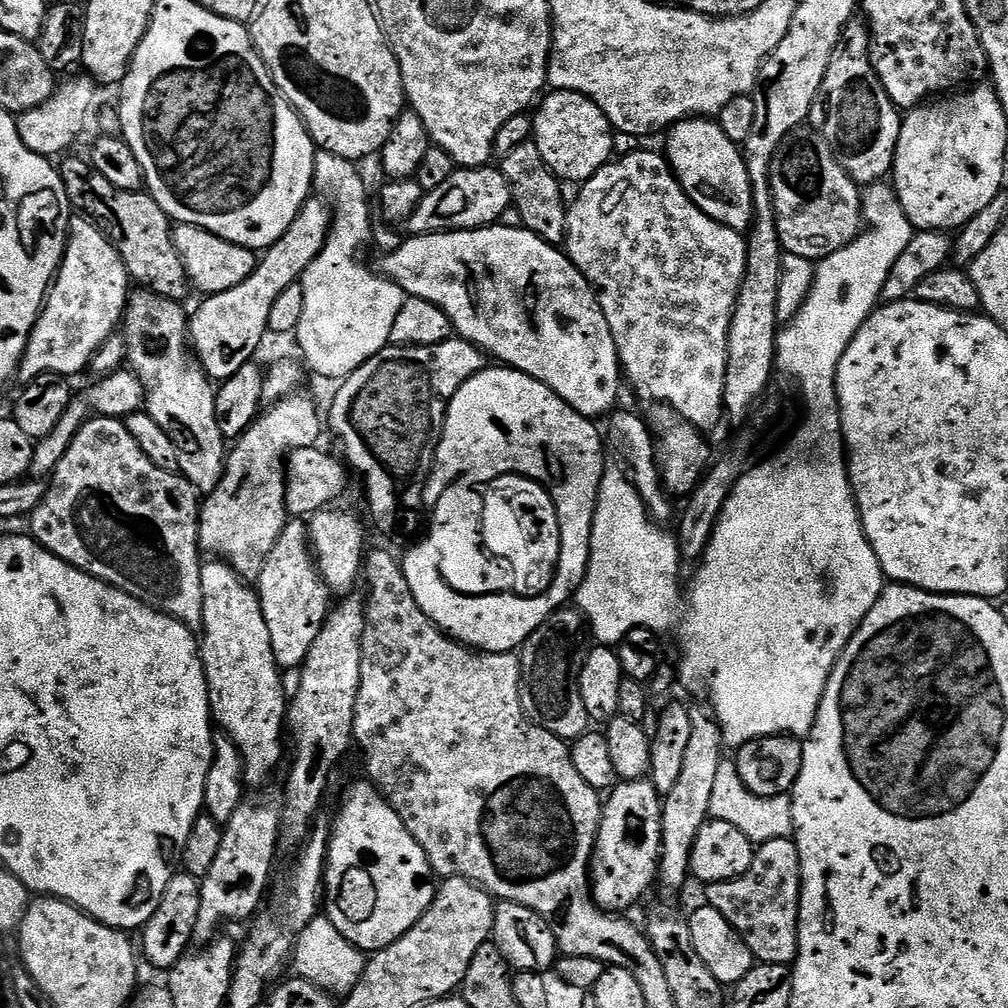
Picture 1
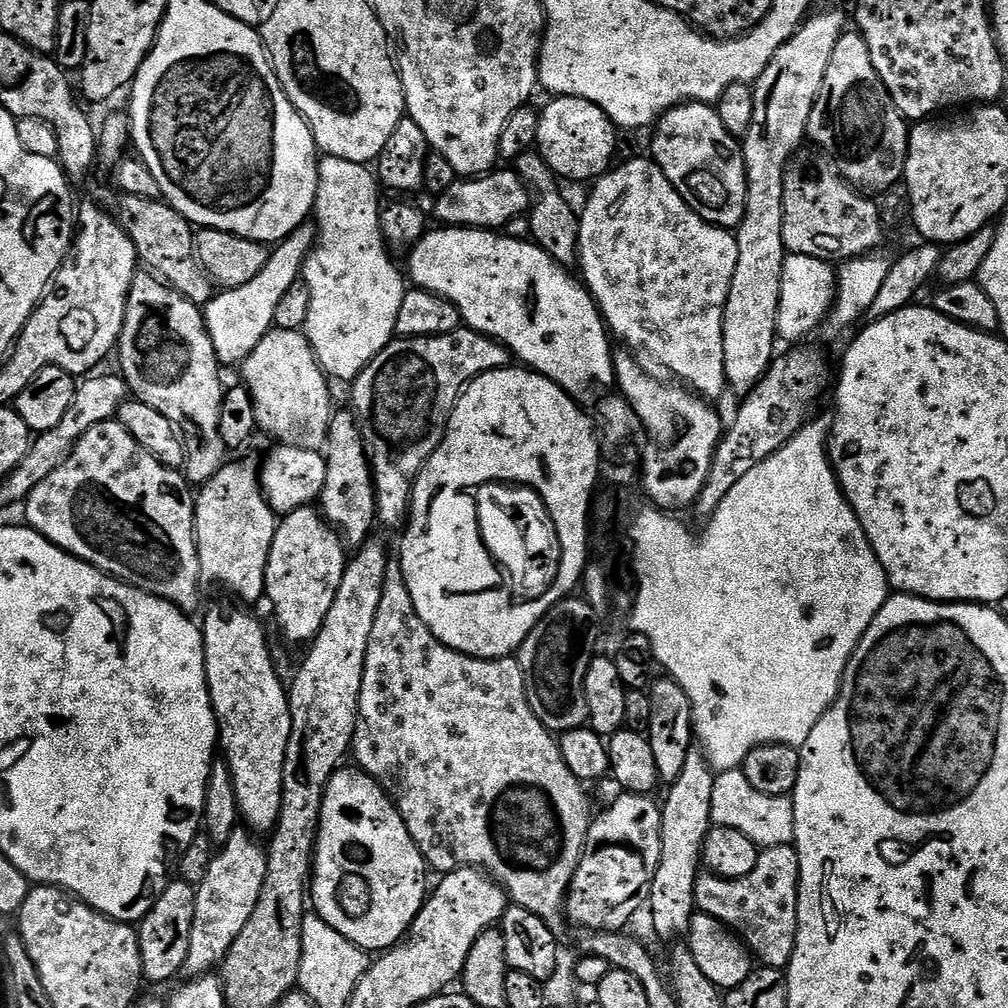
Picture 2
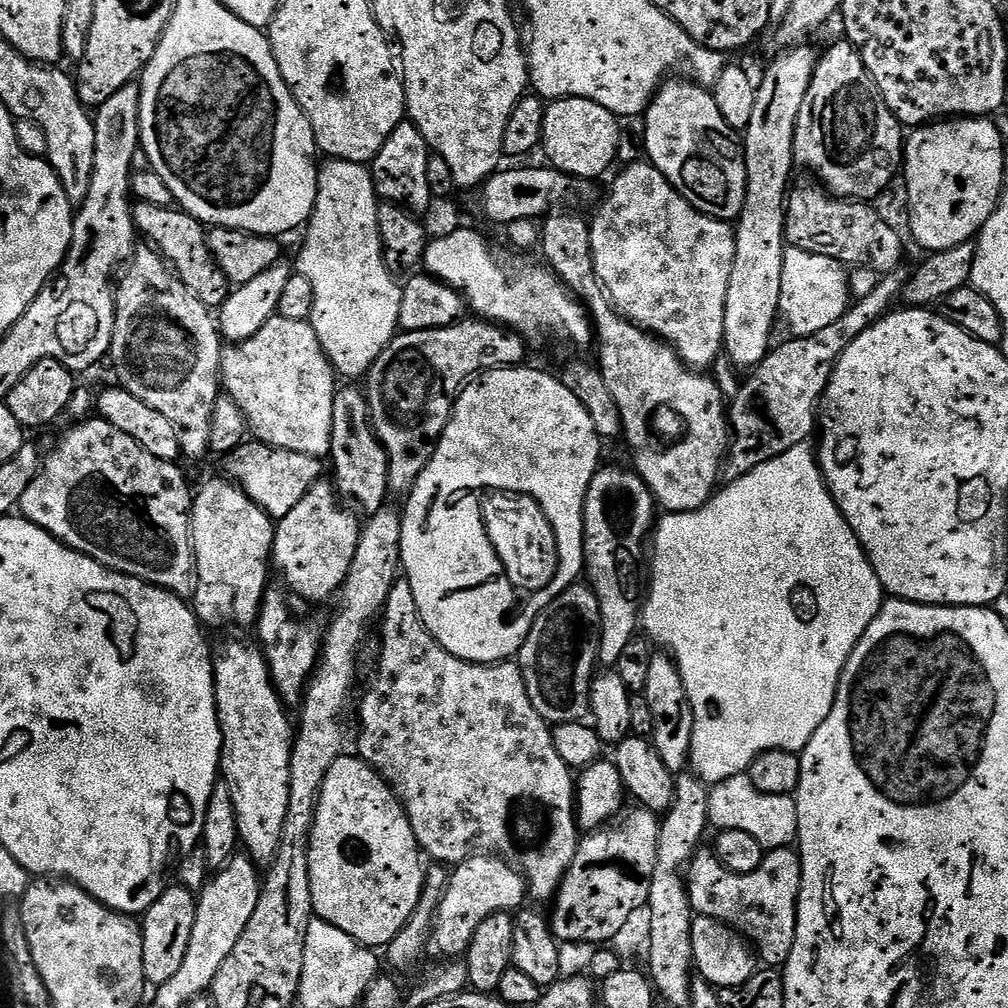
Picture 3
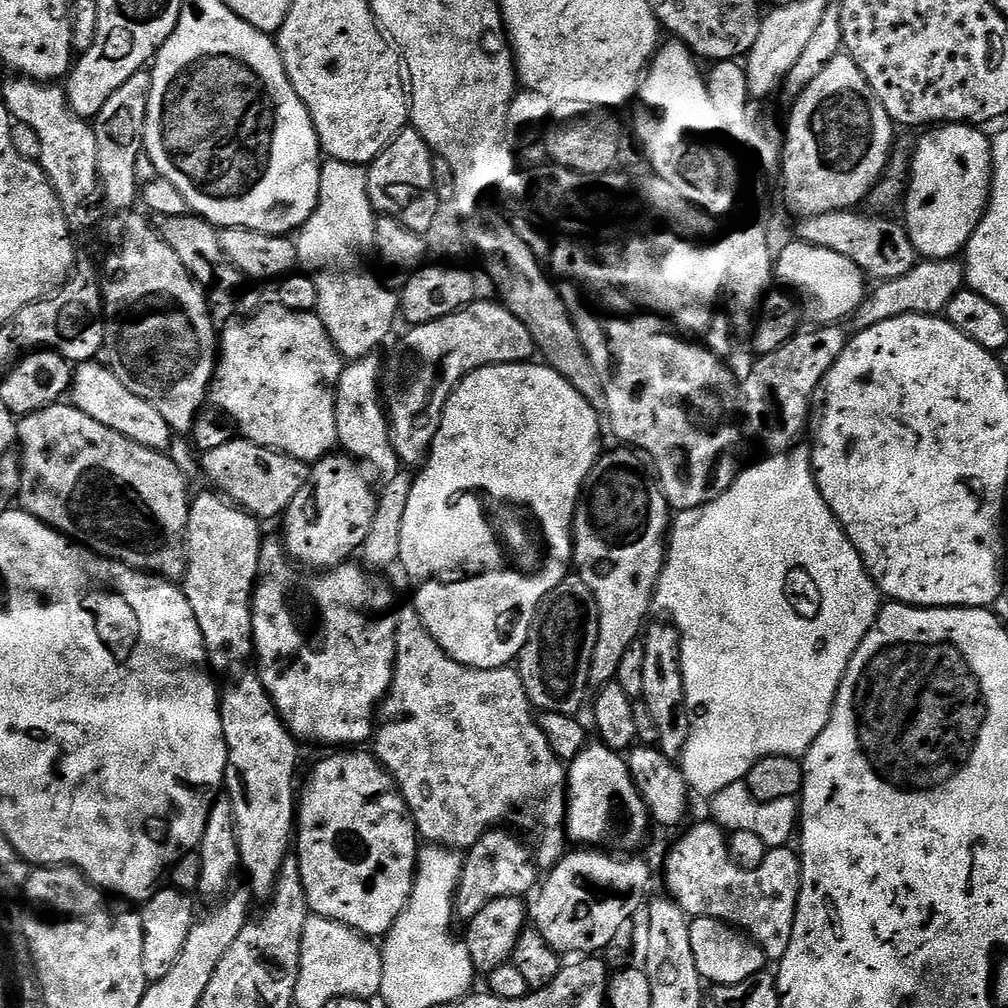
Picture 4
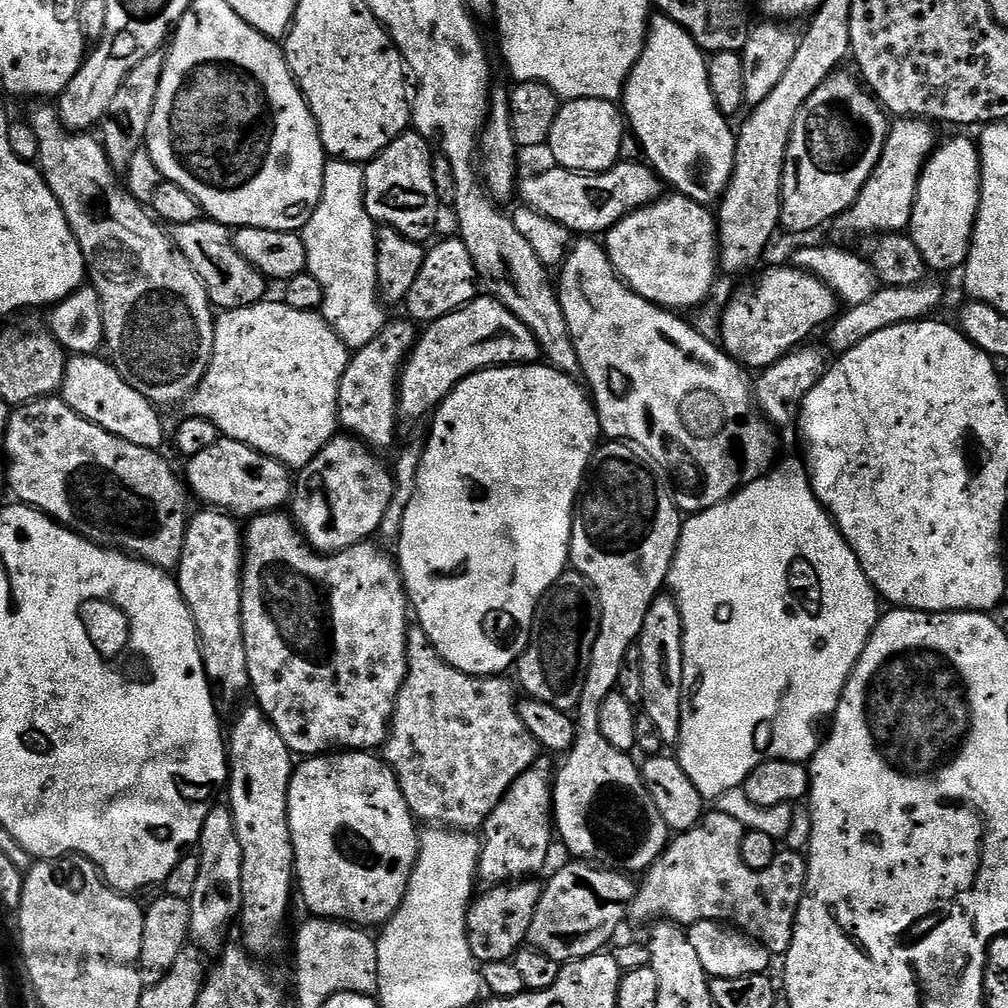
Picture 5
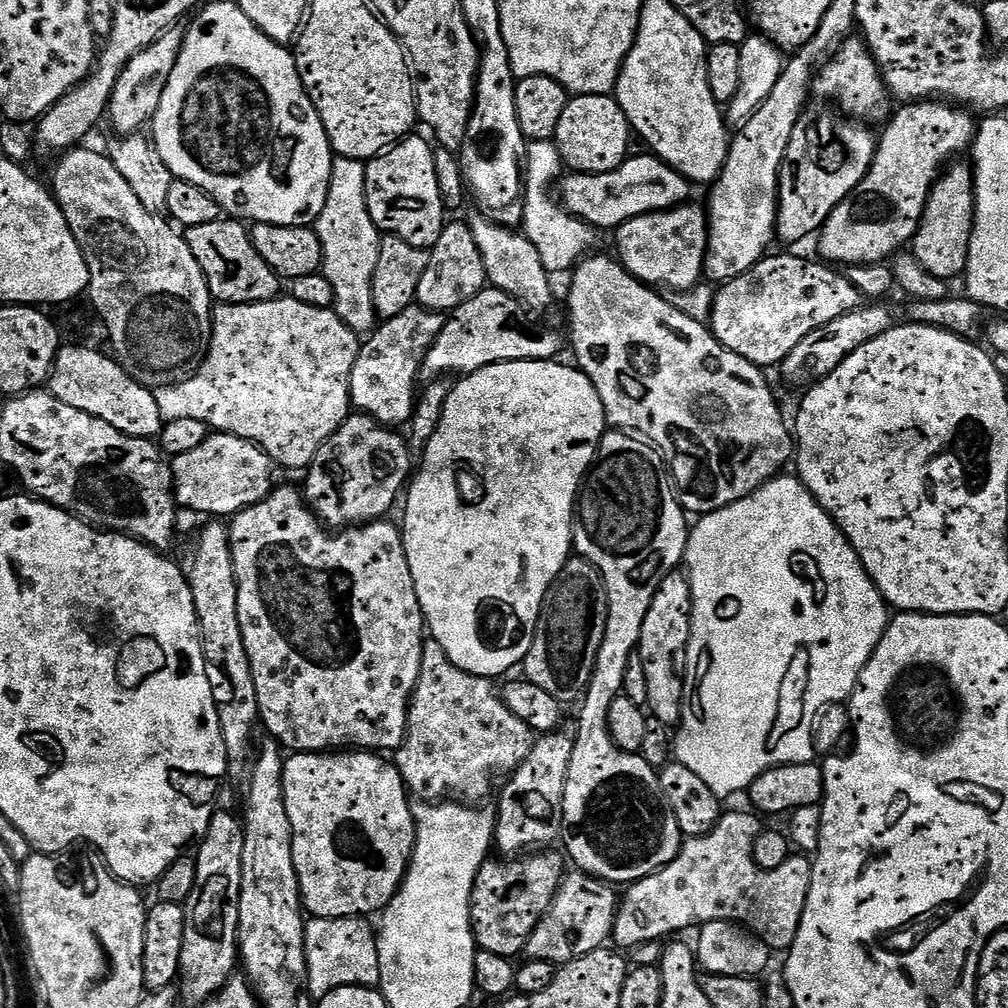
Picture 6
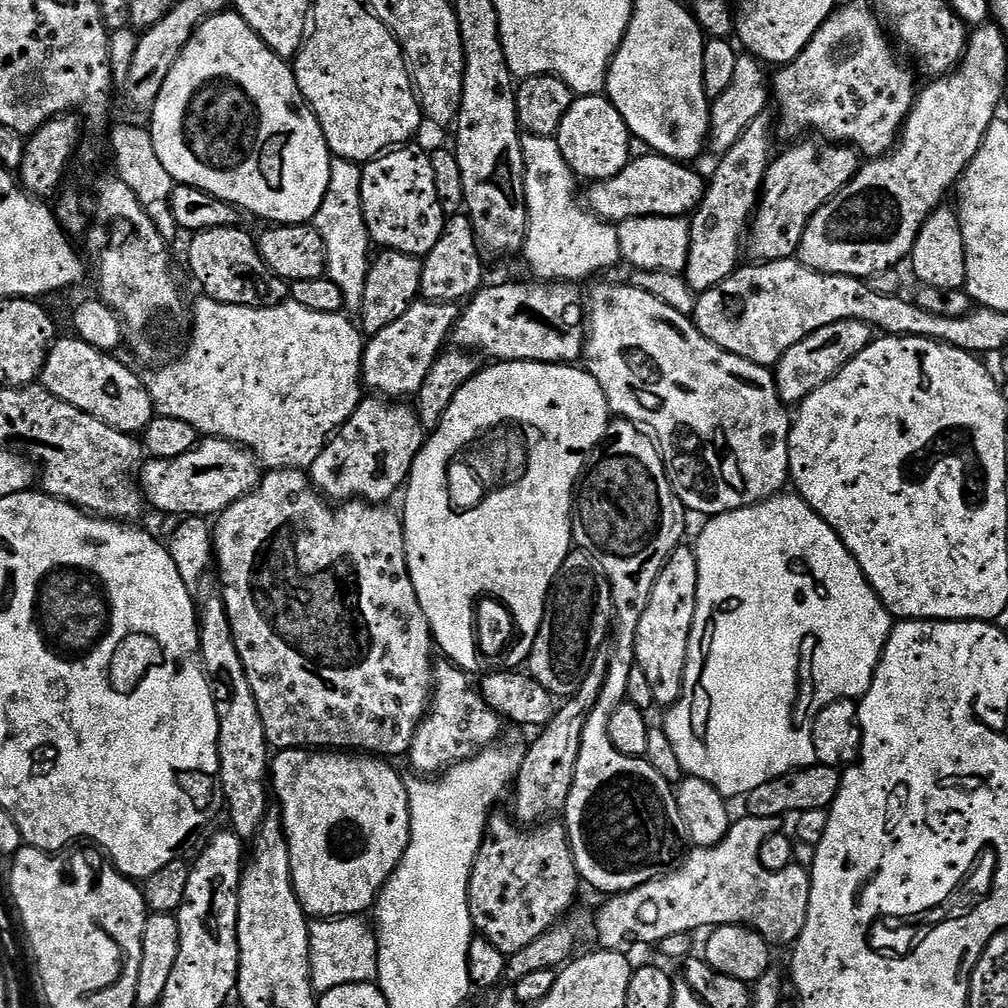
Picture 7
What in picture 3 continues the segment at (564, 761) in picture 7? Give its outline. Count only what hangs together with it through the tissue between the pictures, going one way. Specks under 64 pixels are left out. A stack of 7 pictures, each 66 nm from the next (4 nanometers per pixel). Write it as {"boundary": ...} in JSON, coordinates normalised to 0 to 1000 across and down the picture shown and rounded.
{"boundary":[[[469,847],[456,854],[447,862],[437,897],[433,900],[427,926],[428,943],[444,948],[440,950],[459,949],[470,931],[470,923],[474,923],[486,907],[511,906],[521,900],[520,889],[524,888],[519,868],[503,852],[491,847]]]}

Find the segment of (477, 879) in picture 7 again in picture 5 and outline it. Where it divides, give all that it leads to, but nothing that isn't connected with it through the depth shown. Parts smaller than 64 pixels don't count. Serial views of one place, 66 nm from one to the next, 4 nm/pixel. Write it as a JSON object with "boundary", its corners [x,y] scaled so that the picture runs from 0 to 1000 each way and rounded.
{"boundary":[[[505,875],[485,880],[469,892],[464,902],[464,934],[468,948],[485,956],[491,952],[508,952],[524,933],[524,924],[534,903],[537,878],[532,875]]]}

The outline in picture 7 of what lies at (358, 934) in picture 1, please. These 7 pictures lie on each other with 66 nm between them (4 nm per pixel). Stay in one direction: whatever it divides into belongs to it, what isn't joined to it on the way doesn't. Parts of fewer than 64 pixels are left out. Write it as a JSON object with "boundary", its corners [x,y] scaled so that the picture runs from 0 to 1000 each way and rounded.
{"boundary":[[[284,742],[275,745],[268,754],[268,778],[274,781],[274,790],[278,793],[277,813],[282,819],[282,830],[286,832],[286,846],[288,847],[288,863],[290,864],[290,878],[294,881],[294,890],[298,893],[298,898],[301,899],[303,906],[310,911],[336,911],[338,909],[351,909],[361,907],[361,904],[368,902],[372,898],[380,880],[385,876],[385,872],[391,867],[391,863],[399,855],[401,845],[405,841],[405,832],[407,831],[407,800],[405,799],[405,779],[402,771],[397,771],[391,763],[388,762],[388,757],[382,756],[377,752],[370,752],[365,748],[342,748],[337,744],[307,744],[304,742]]]}

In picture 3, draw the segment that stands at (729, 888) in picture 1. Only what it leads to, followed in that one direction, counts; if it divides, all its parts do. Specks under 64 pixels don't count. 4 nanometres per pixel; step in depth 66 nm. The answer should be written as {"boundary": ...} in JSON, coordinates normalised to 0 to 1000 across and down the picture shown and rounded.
{"boundary":[[[698,839],[687,850],[681,876],[690,909],[703,909],[730,922],[745,934],[759,957],[776,958],[784,950],[784,942],[790,934],[790,900],[796,879],[793,844],[786,841],[763,844],[750,865],[732,867],[724,864],[705,840]]]}

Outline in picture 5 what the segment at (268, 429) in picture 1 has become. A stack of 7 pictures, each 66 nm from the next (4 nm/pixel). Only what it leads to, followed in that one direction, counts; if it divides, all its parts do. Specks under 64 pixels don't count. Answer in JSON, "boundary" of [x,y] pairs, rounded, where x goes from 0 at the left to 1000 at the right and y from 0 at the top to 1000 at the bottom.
{"boundary":[[[198,506],[198,508],[189,513],[187,518],[187,525],[183,531],[183,549],[179,555],[179,562],[177,564],[177,578],[179,580],[179,587],[183,591],[183,595],[187,598],[187,603],[190,607],[190,612],[194,618],[194,624],[198,630],[198,648],[202,654],[202,664],[206,670],[206,678],[212,681],[212,687],[219,695],[222,694],[226,698],[230,698],[242,686],[247,686],[248,680],[246,677],[246,653],[244,637],[242,636],[242,617],[240,615],[240,595],[242,593],[242,528],[233,520],[235,517],[231,515],[227,509],[221,506]]]}

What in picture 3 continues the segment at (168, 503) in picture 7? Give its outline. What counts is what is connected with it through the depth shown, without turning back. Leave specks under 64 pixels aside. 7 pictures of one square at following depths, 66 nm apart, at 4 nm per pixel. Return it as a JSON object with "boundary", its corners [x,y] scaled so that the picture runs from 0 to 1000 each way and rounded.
{"boundary":[[[257,438],[239,440],[237,444],[225,449],[223,456],[226,457],[223,458],[222,464],[227,468],[223,469],[274,518],[284,510],[288,510],[288,506],[292,506],[292,502],[296,502],[300,494],[304,494],[306,487],[319,472],[318,457],[314,453],[296,450],[292,446],[280,446]]]}

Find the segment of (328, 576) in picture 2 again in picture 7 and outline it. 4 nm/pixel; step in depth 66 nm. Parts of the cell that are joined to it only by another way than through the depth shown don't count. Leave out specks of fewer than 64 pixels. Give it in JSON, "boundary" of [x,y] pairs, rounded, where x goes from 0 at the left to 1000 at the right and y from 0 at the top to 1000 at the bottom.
{"boundary":[[[361,395],[310,459],[311,484],[329,498],[381,500],[405,479],[411,454],[423,436],[412,404],[385,395]]]}

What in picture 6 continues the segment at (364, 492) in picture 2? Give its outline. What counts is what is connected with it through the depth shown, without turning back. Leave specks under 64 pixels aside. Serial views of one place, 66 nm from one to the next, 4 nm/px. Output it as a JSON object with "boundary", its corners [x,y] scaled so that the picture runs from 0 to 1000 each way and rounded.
{"boundary":[[[416,304],[399,308],[399,312],[380,318],[357,342],[357,350],[347,371],[349,405],[354,410],[368,413],[378,423],[404,422],[409,416],[411,398],[415,393],[413,376],[415,378],[418,376],[423,351],[427,343],[431,343],[440,319],[441,314],[438,311],[428,310],[425,306]]]}

